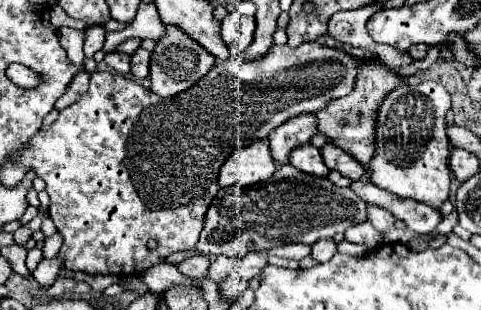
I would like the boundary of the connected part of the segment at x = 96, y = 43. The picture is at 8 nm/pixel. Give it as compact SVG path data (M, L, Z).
M101 25L89 27L85 33L85 57L93 57L93 53L97 53L103 47L105 41L105 29Z

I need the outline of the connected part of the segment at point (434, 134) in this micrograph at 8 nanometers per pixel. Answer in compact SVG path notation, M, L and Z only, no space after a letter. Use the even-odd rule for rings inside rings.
M425 81L419 85L399 85L393 89L385 101L379 105L379 121L377 121L377 143L375 155L369 163L369 179L383 187L389 193L399 197L409 197L431 207L439 207L449 195L449 139L445 133L445 113L451 109L451 95L443 85L435 81Z

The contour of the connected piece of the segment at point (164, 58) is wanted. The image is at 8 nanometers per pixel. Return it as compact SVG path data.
M167 25L167 37L159 39L151 55L151 73L149 73L151 91L161 97L173 97L193 87L201 77L205 77L211 71L213 65L215 65L215 57L209 51L205 51L199 43L189 39L181 29Z

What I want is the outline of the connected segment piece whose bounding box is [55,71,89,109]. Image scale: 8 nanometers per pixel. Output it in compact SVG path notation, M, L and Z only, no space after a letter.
M79 71L79 73L71 79L71 83L67 85L67 89L65 89L65 93L59 97L59 101L55 103L55 109L63 109L63 107L75 103L75 101L87 91L87 87L89 87L89 73L87 73L87 71Z

